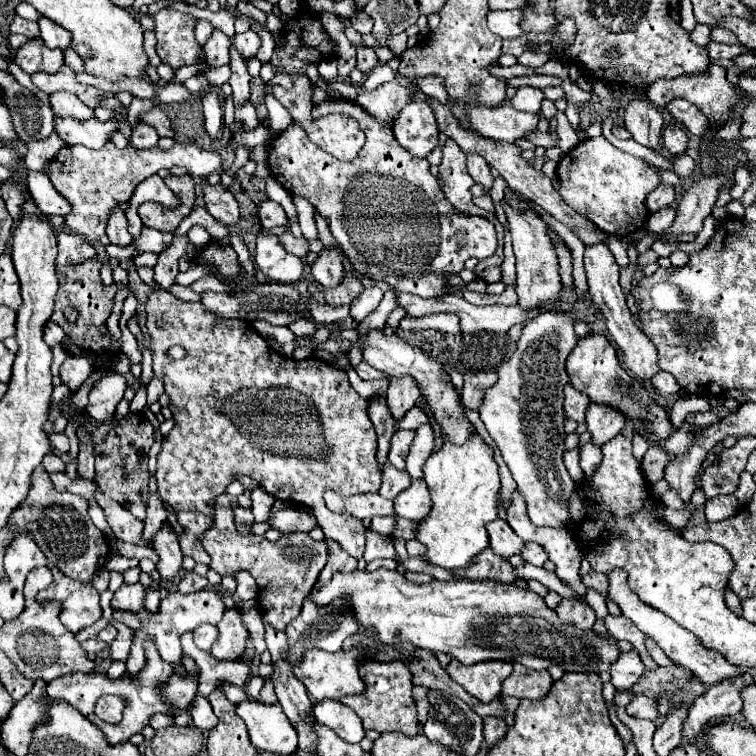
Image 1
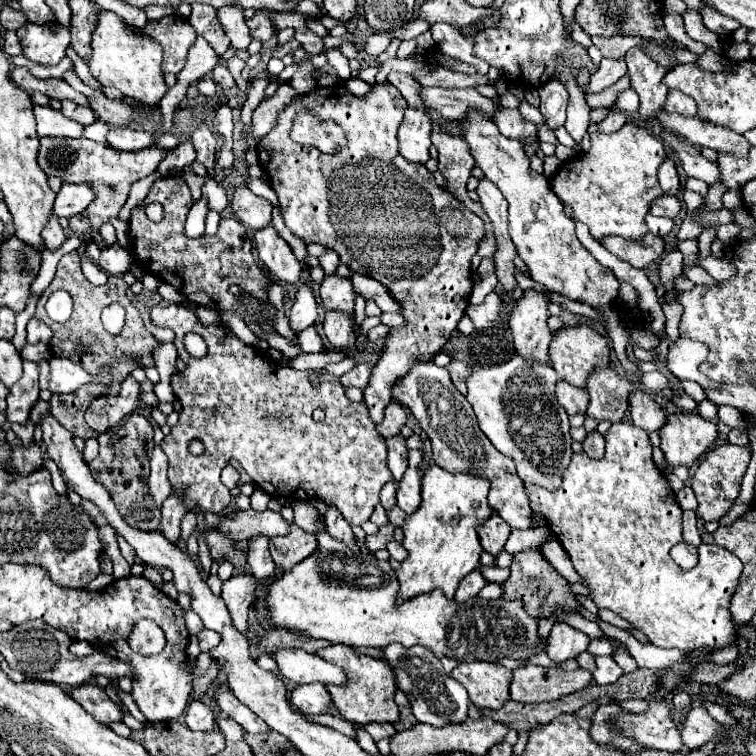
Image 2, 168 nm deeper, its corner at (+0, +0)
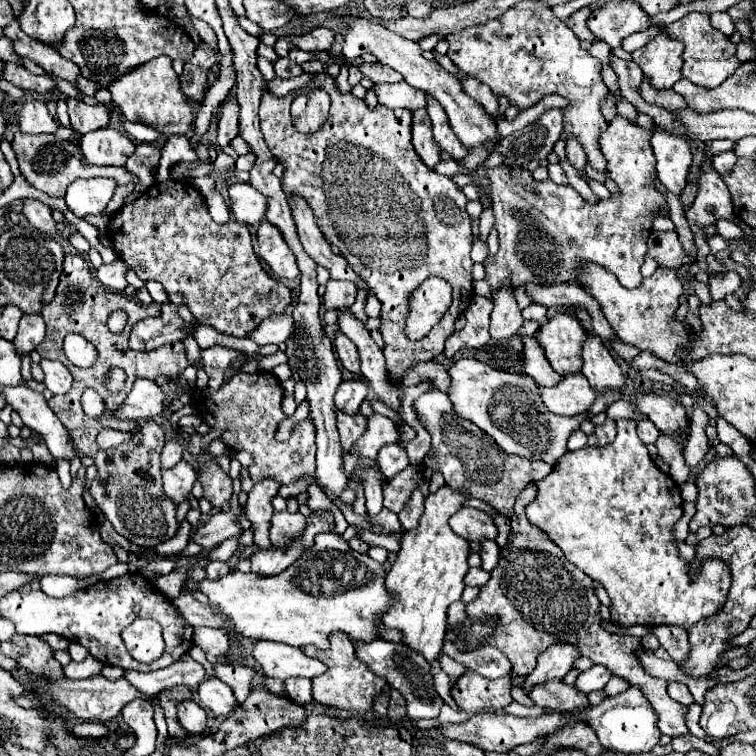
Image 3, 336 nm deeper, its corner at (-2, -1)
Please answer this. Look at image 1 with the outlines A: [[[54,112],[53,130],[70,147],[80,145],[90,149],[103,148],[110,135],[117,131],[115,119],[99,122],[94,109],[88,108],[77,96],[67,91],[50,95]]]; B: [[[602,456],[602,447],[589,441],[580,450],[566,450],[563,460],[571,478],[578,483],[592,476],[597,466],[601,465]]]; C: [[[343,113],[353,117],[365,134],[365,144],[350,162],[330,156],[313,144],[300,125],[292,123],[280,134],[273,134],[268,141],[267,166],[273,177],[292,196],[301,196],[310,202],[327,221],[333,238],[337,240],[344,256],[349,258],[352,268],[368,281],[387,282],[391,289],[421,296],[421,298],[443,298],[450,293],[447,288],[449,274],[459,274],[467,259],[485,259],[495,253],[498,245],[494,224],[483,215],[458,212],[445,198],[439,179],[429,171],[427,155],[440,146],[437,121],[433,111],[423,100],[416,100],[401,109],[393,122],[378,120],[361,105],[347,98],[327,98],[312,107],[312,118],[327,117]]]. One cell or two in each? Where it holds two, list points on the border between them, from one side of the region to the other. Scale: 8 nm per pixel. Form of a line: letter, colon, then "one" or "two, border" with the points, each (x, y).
A: two, border (54, 115), (70, 116), (80, 120), (93, 117)
B: two, border (580, 450), (579, 465), (584, 478)
C: two, border (392, 122), (392, 132), (396, 141), (412, 155), (425, 159)

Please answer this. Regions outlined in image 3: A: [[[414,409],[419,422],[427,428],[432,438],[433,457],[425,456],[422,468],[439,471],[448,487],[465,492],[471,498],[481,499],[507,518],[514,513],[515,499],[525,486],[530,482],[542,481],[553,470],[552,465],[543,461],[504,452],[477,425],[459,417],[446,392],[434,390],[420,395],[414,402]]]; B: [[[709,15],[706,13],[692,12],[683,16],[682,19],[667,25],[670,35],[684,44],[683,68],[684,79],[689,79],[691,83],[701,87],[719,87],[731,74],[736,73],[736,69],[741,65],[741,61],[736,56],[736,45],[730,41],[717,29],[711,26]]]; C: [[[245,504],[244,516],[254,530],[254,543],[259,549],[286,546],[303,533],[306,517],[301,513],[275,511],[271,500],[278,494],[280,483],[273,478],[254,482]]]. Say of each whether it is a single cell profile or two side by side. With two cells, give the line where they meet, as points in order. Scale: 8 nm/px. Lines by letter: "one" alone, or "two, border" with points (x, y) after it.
A: one
B: one
C: two, border (273, 509), (268, 529), (268, 537), (272, 544)

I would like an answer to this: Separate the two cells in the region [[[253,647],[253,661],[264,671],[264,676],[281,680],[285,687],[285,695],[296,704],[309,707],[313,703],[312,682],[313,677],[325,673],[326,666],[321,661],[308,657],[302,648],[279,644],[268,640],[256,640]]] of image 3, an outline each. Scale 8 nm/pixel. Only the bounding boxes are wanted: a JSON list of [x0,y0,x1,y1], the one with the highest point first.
[[253,640,326,682],[283,677,313,707]]

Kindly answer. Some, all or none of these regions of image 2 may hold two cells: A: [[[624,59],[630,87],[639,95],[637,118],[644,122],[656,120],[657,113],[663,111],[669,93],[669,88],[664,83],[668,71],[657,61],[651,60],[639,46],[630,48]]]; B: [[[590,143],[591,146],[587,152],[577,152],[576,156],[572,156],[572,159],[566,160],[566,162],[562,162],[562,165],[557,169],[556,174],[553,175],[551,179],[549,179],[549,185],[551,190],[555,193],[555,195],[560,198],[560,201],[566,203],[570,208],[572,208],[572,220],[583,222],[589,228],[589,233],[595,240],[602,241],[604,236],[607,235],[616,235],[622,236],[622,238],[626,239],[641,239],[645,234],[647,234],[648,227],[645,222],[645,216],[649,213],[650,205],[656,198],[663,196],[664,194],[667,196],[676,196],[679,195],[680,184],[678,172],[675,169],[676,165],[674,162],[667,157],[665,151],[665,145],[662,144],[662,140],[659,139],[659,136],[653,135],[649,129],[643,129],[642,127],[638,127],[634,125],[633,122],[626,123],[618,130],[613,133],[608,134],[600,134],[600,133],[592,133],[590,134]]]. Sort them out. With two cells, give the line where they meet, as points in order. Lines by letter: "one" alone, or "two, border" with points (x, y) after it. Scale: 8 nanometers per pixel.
A: one
B: two, border (668, 157), (657, 168), (658, 184), (663, 194)

